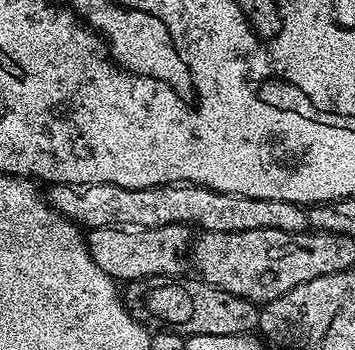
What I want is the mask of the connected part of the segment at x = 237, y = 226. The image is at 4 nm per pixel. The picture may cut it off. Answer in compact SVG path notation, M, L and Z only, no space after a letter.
M110 183L49 184L46 196L53 209L85 230L115 225L138 229L186 225L206 233L237 233L259 229L303 233L309 228L307 212L294 203L286 203L282 199L250 199L246 195L230 195L201 185L159 185L149 189L127 189Z

